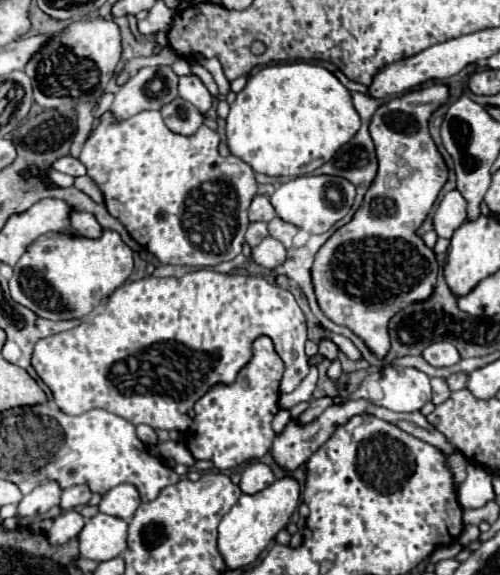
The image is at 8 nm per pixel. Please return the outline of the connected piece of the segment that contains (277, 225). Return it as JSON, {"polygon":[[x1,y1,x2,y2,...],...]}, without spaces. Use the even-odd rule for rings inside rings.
{"polygon":[[273,218,269,222,269,236,277,238,285,248,291,248,291,240,295,234,297,234,297,228,293,224,283,222,281,218]]}

